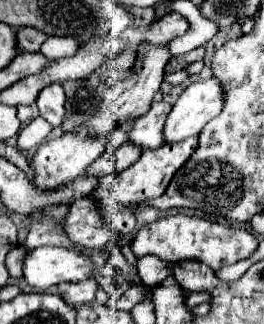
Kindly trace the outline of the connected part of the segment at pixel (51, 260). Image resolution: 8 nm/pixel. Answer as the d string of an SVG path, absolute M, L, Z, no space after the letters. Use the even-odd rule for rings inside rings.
M38 247L26 255L24 277L32 287L50 287L64 281L96 279L92 261L62 247Z

